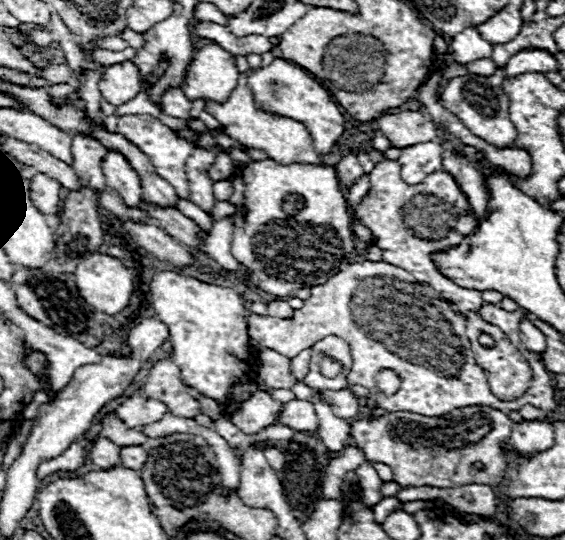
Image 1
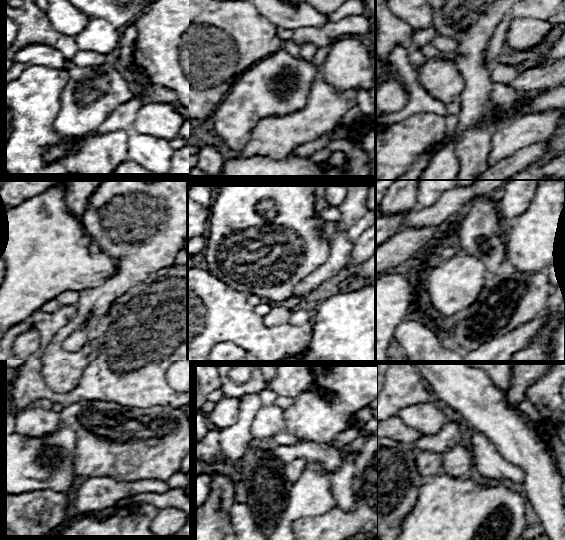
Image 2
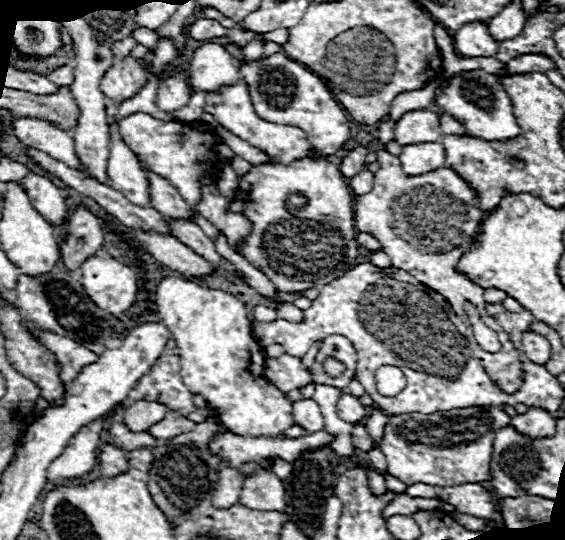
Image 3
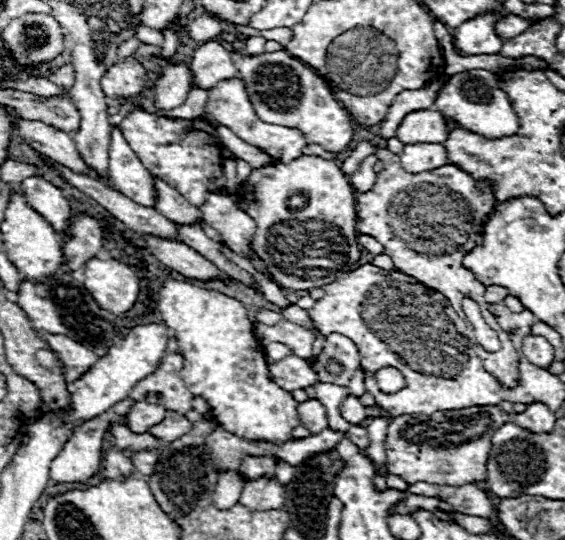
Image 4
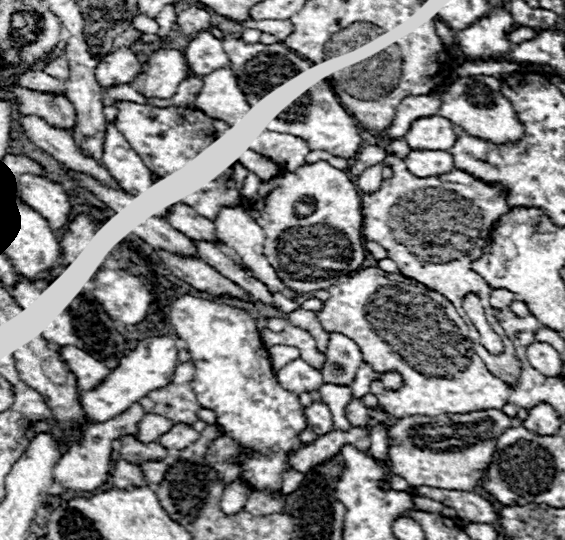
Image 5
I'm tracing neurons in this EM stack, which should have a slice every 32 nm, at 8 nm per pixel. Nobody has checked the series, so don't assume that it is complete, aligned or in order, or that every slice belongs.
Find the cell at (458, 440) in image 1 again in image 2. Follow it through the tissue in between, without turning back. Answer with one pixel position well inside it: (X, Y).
(147, 444)

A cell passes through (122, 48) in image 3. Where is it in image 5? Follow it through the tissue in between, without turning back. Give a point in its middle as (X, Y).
(127, 39)

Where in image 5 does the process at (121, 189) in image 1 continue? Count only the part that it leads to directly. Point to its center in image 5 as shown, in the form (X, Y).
(136, 177)

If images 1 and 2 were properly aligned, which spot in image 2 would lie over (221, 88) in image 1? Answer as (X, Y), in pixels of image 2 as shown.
(339, 83)

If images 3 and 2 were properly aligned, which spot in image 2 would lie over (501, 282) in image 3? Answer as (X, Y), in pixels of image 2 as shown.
(60, 283)

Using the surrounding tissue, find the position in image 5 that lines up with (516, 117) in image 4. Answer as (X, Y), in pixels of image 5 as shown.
(522, 125)

